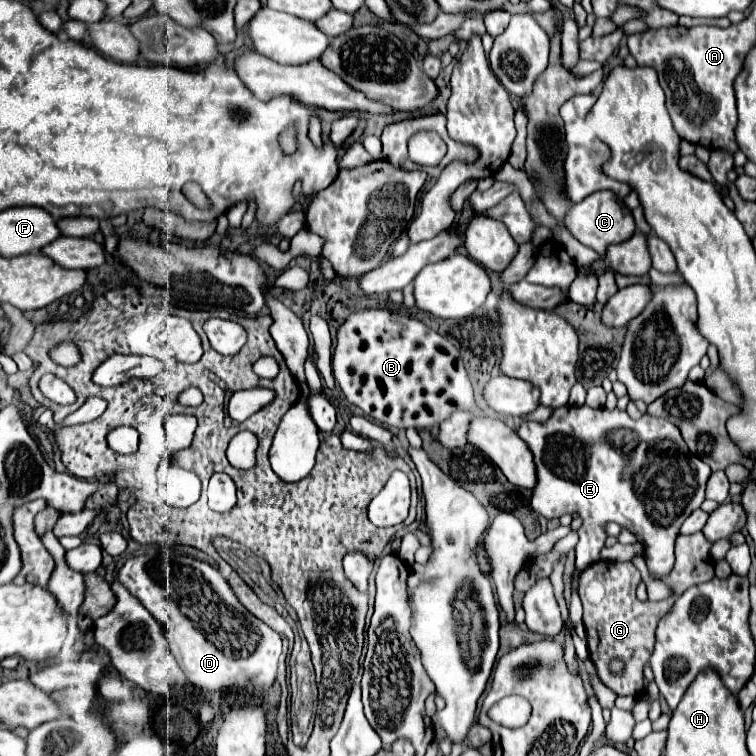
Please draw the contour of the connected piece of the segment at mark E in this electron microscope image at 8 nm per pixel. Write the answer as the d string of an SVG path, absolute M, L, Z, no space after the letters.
M563 406L551 414L545 424L523 422L517 430L519 438L531 448L537 484L531 496L531 508L545 518L561 518L563 514L579 512L583 524L579 528L577 566L585 570L589 564L599 561L600 551L605 542L605 524L617 522L643 544L643 558L653 580L661 580L673 570L675 564L675 538L683 520L701 506L705 500L705 482L711 474L711 468L689 452L687 444L681 438L681 432L675 424L665 418L655 418L643 414L639 420L627 416L625 410L607 410L607 408L589 408L589 406Z

